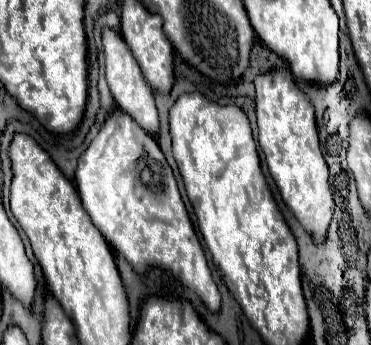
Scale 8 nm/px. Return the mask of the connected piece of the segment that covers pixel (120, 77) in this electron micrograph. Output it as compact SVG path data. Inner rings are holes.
M103 28L103 52L105 52L105 76L107 76L107 84L109 84L109 90L115 98L115 102L143 130L147 130L149 134L157 134L159 116L157 116L157 108L155 108L155 100L153 100L153 90L145 82L139 64L135 64L135 58L131 56L131 50L127 48L127 44L123 44L123 38L119 36L117 30Z

